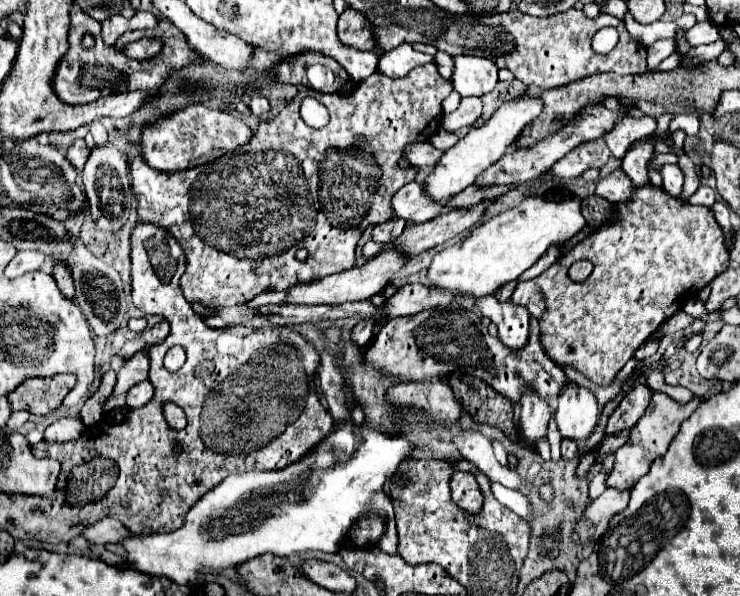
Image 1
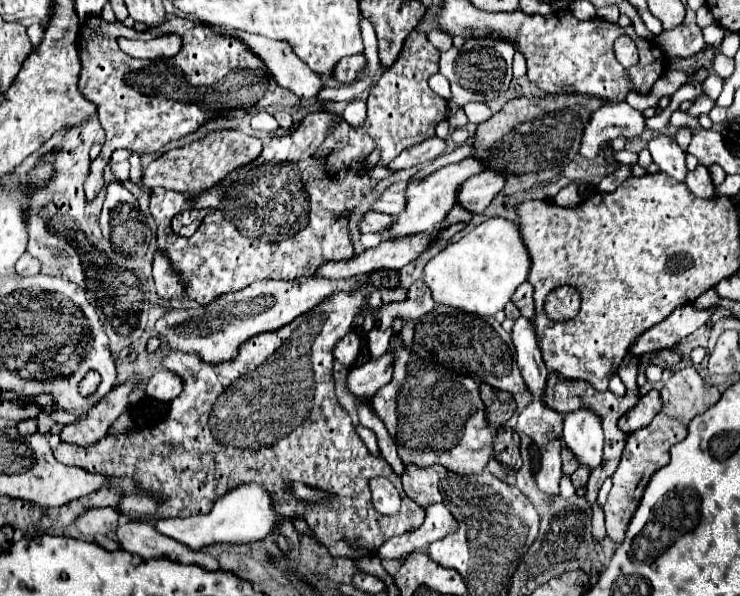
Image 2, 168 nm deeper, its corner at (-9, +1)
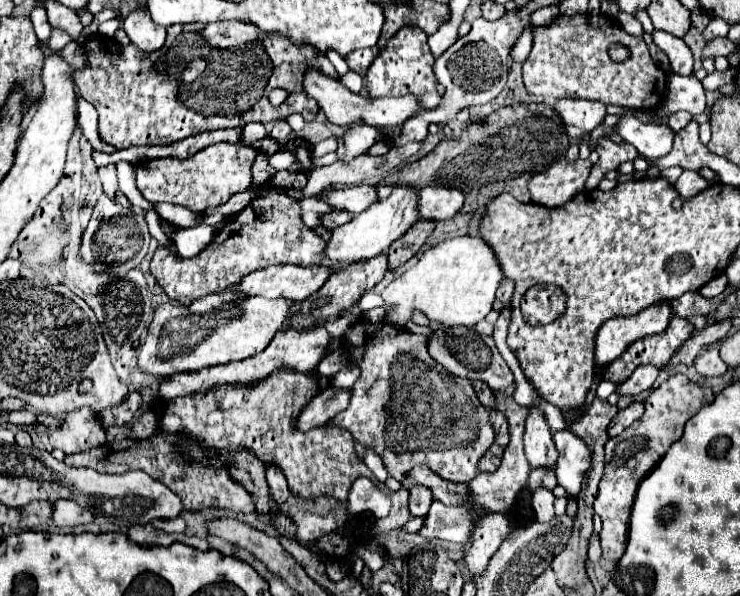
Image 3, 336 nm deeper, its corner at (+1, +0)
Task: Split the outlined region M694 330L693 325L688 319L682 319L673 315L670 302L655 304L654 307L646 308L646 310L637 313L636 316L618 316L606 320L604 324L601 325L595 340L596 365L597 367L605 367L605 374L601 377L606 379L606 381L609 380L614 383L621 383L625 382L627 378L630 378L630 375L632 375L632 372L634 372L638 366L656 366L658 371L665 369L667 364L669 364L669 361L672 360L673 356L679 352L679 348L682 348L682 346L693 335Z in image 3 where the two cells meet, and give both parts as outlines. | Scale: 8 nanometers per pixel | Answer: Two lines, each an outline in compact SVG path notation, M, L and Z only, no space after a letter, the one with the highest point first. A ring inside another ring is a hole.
M667 302L646 308L636 316L618 316L606 320L595 340L597 367L607 367L636 340L664 332L670 325L672 315L671 303Z
M672 315L670 325L661 334L646 336L628 345L620 357L605 367L601 377L614 383L625 382L638 366L651 365L659 370L665 369L669 361L679 352L679 348L694 333L688 319Z

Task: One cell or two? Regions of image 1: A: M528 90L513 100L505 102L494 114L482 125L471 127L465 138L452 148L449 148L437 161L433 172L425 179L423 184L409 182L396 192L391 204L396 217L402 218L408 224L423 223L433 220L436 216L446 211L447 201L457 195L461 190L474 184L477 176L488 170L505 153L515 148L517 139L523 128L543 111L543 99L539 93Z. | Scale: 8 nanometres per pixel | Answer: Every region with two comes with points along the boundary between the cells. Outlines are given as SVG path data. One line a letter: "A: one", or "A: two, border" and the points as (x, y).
A: two, border (422, 184), (424, 189), (433, 198), (446, 201)

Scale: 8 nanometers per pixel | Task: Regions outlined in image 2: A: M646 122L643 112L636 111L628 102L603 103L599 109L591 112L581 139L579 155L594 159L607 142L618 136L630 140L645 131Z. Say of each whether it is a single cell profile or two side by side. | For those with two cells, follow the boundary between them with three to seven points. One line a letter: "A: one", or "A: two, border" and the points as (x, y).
A: one

